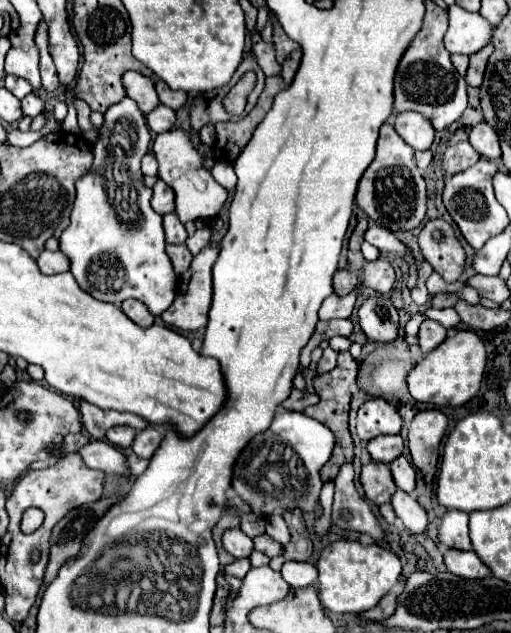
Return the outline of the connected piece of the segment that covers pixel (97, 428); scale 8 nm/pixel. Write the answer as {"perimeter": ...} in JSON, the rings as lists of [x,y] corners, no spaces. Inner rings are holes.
{"perimeter":[[[82,400],[80,404],[80,414],[82,414],[82,424],[88,430],[92,440],[104,440],[104,434],[118,424],[128,424],[132,428],[136,428],[138,432],[148,426],[146,420],[142,420],[136,414],[128,414],[128,412],[114,412],[114,410],[100,410],[88,402]]]}

